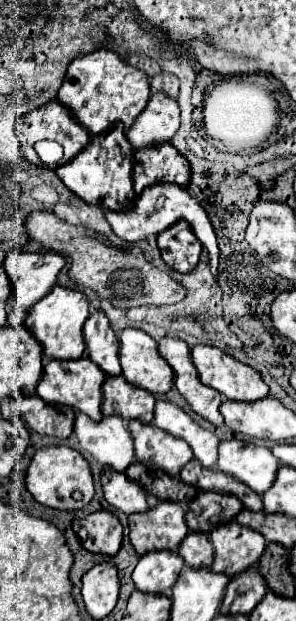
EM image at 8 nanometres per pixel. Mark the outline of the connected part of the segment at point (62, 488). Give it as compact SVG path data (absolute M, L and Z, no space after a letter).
M70 446L38 448L26 472L26 484L28 484L28 492L34 496L36 502L70 512L84 508L94 496L90 466L84 460L84 456L78 450L72 450Z

